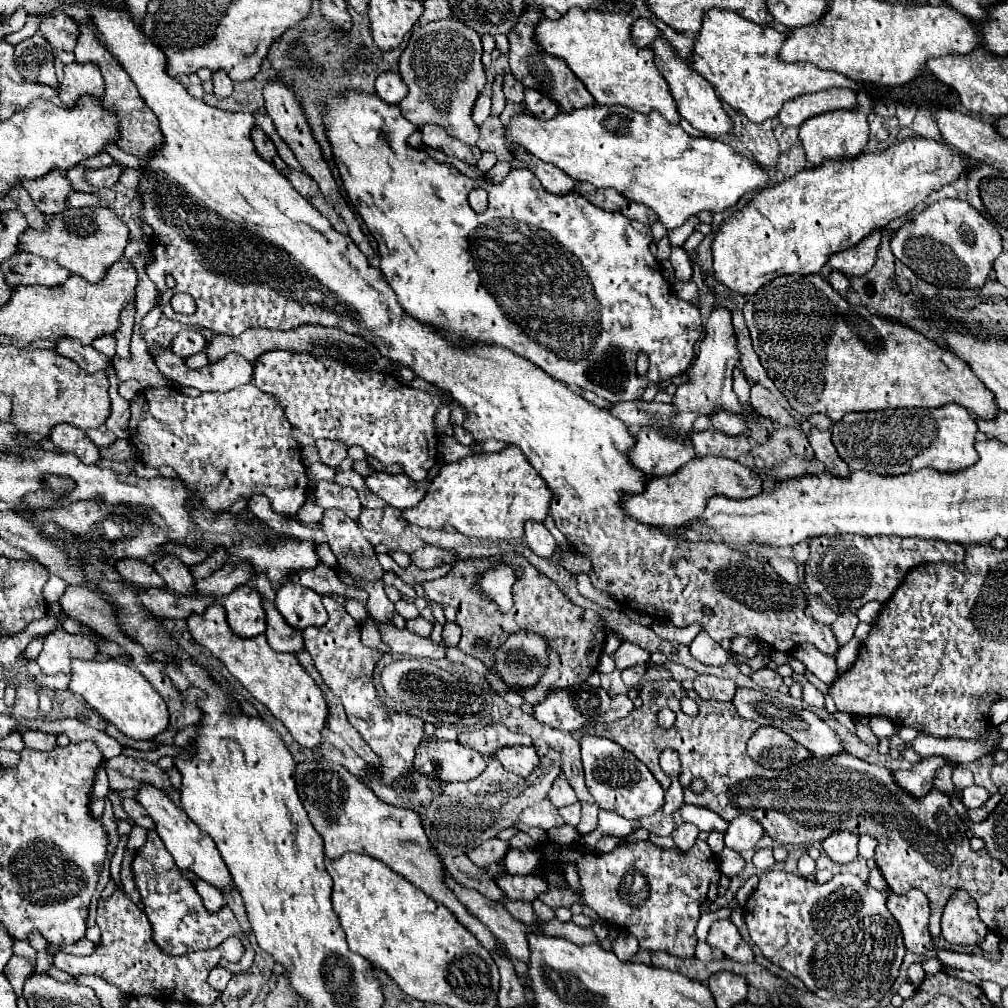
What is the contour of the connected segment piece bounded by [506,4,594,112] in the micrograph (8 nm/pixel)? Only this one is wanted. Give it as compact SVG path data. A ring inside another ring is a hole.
M532 4L532 6L524 8L518 22L506 34L508 44L510 44L508 62L510 62L512 74L518 80L522 80L522 84L526 88L538 88L538 92L546 92L546 96L554 96L554 100L558 100L558 104L562 104L562 112L570 112L574 108L594 104L592 94L586 90L582 80L576 78L576 74L570 70L570 66L562 58L556 58L556 56L544 52L542 46L536 42L536 26L538 26L538 22L542 18L544 18L544 10L540 6L536 6L536 4Z

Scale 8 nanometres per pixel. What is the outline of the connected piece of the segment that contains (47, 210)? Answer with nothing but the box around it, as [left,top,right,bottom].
[22,170,72,218]

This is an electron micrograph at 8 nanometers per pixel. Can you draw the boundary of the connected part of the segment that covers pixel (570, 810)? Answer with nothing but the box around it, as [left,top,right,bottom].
[560,802,580,826]

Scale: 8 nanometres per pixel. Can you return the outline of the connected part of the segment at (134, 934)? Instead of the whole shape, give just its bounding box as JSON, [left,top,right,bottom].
[54,890,222,1006]

